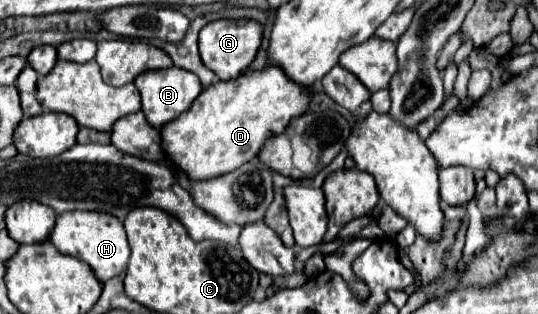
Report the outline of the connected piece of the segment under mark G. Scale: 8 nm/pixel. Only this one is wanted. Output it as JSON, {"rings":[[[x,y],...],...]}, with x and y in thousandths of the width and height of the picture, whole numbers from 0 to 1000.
{"rings":[[[470,57],[444,64],[400,64],[377,83],[370,102],[370,172],[377,204],[396,223],[411,255],[444,242],[474,185],[481,146],[489,134],[489,76]]]}

